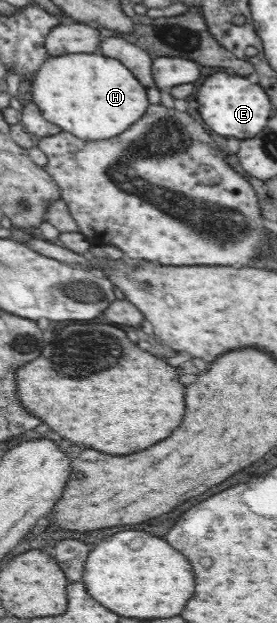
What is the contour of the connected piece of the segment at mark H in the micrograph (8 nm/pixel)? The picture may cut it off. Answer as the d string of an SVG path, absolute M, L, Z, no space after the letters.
M92 53L52 57L44 69L39 69L30 92L32 101L50 123L60 125L62 131L74 133L80 139L110 139L120 135L150 105L144 85L120 61Z

